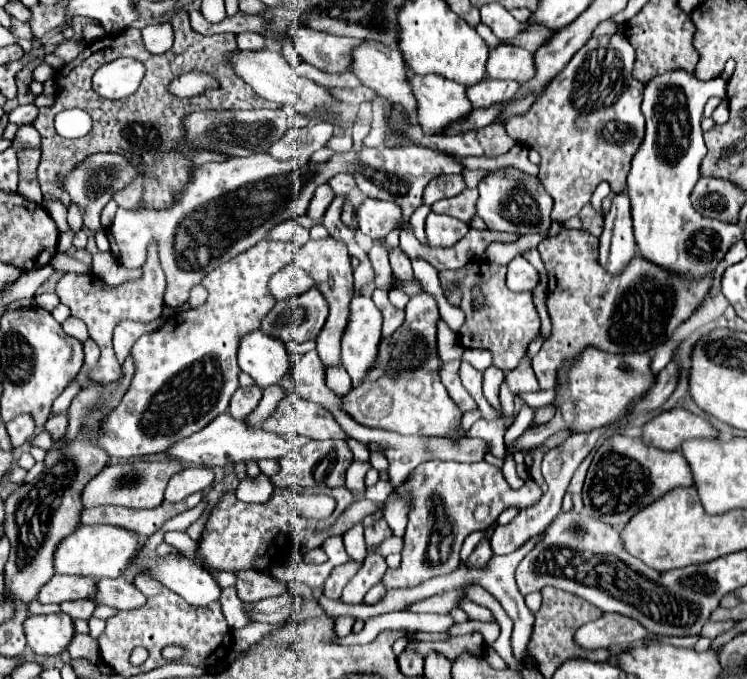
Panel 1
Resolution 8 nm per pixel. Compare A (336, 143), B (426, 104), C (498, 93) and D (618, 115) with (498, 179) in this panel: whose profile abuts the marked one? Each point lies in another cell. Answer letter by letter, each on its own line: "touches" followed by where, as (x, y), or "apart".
A: apart
B: apart
C: apart
D: touches (549, 196)

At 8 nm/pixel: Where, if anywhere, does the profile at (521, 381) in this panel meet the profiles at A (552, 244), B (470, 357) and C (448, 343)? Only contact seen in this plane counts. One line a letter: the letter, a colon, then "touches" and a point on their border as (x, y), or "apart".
A: touches (535, 374)
B: apart
C: apart

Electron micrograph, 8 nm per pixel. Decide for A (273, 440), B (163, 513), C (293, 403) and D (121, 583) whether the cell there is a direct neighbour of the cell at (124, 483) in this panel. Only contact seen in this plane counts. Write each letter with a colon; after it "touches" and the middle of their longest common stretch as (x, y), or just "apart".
A: touches (178, 461)
B: touches (124, 506)
C: apart
D: apart

